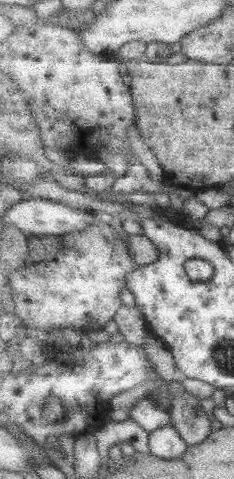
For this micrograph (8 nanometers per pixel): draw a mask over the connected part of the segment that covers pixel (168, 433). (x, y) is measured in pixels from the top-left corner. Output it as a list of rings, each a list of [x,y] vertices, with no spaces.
[[[174,423],[151,433],[152,455],[166,460],[185,459],[189,443],[180,435]]]

